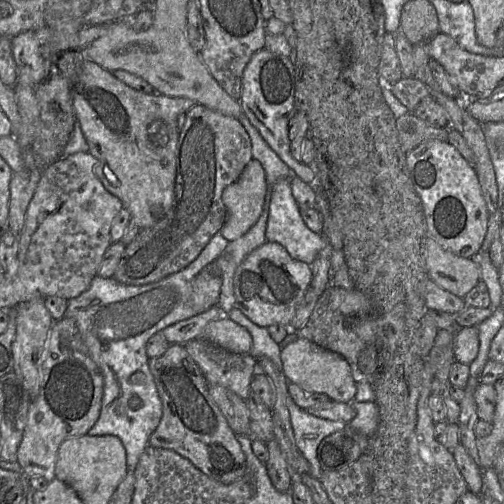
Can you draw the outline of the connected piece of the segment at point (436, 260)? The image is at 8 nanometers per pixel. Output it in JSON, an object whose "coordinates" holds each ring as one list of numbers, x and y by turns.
{"coordinates":[[425,238,423,255,430,279,443,289,461,298,464,298,481,281,480,265,475,258,465,258,445,250,432,238]]}

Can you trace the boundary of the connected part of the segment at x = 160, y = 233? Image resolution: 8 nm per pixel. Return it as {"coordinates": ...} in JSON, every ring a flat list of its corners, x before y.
{"coordinates":[[195,104,194,106,192,106,185,114,184,124,180,130,180,135,178,139,178,144,176,149,176,178,175,178,175,188,174,188,174,199,172,205,167,211,167,213,164,215,164,217,162,217,159,221,157,221,153,226,141,229,138,235,136,236,136,238,126,246,113,278,119,283,125,285,145,285,160,281,168,277,169,275,181,271,182,269,186,268,190,263,192,263,199,256,201,251,206,247,206,245,209,243,211,238,216,233,221,231,227,218,226,207,222,201,223,190,228,185,234,183,238,179,244,167,251,159,252,159,251,140,245,128,241,125,238,119,221,114,201,104]]}

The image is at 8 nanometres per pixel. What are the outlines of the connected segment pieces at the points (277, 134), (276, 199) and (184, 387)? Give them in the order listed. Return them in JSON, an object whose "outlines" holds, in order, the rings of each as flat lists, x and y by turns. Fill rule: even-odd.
{"outlines":[[[266,49,255,52,244,68,239,102,242,112,258,130,269,147,297,176,308,184,316,184,317,175,313,165,293,158,290,152,289,120,295,110,295,65,289,57]],[[279,179,272,186,265,237,267,241,281,244,293,259,312,264,319,252,329,243,323,234,311,231,303,221,299,206,292,195,289,179]],[[171,344,162,356,149,358,149,368,163,406,160,423,149,440,150,446,173,450,188,459,204,474,223,484,231,484,242,479,247,474,246,456,236,434,211,398,207,379,184,345]]]}

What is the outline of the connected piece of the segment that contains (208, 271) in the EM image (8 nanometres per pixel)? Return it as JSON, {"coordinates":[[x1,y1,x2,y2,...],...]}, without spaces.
{"coordinates":[[216,261,211,262,192,280,191,306,196,310,196,315,218,306,222,285,222,272]]}

